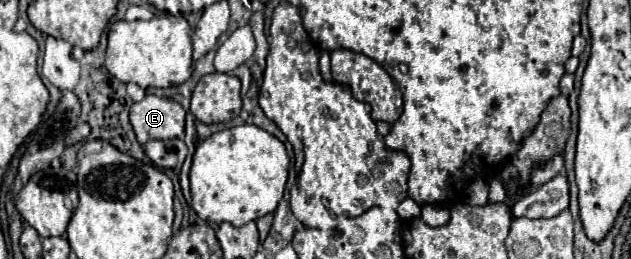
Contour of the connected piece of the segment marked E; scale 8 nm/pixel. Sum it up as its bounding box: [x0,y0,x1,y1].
[130,95,184,145]

